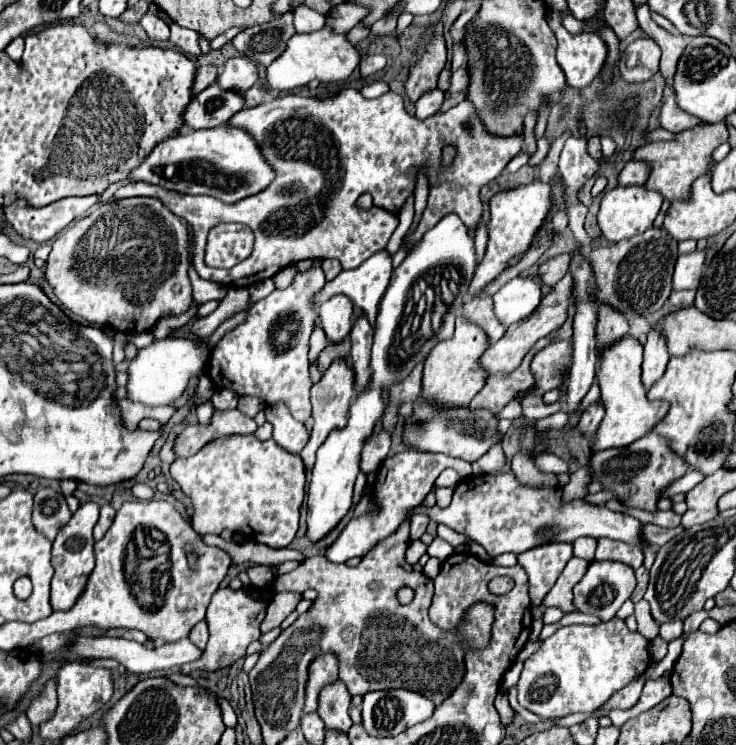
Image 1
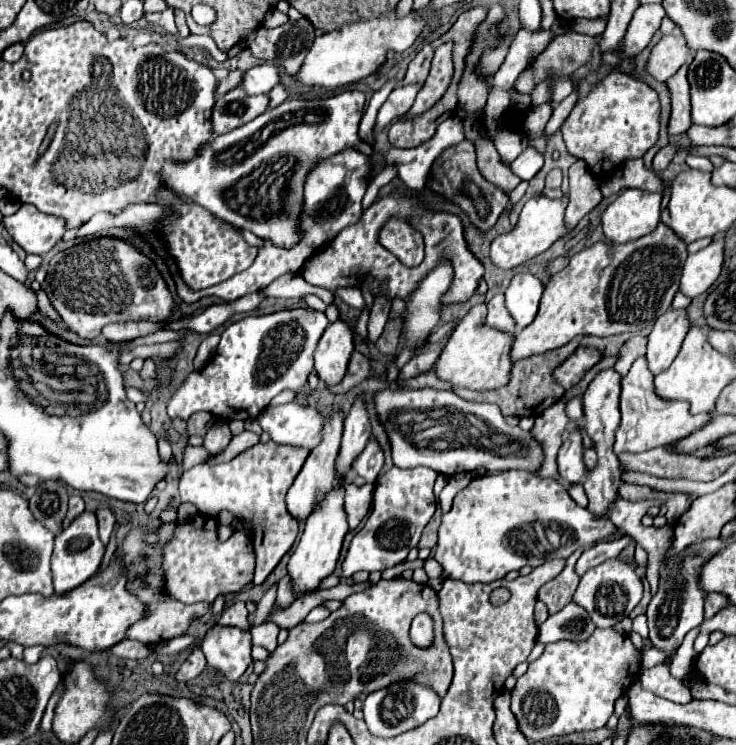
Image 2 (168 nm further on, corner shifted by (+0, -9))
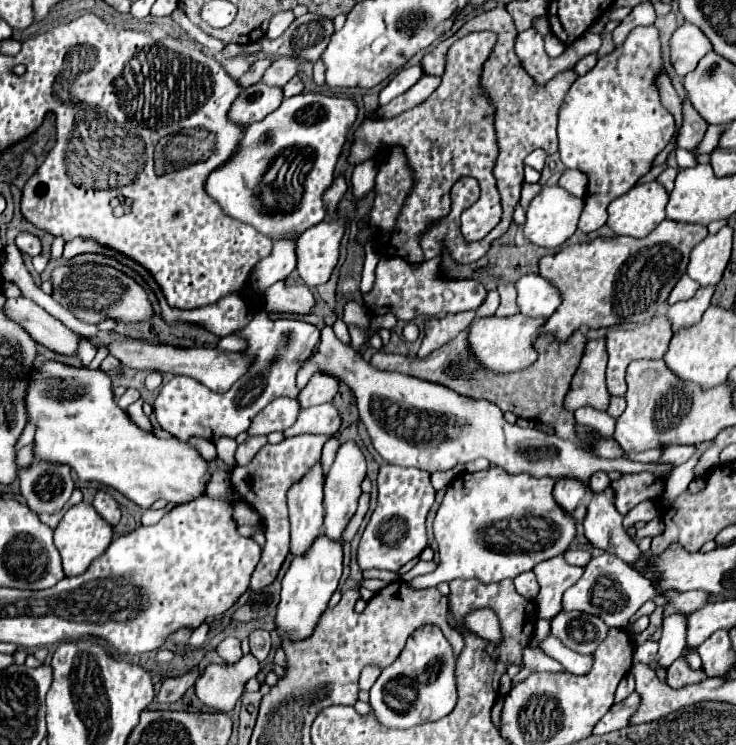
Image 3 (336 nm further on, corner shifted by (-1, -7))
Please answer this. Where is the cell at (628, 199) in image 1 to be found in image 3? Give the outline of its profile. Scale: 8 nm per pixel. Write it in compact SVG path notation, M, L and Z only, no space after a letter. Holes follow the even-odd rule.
M638 183L628 193L616 197L608 205L608 227L616 235L646 237L664 219L664 207L668 203L666 189L652 183Z

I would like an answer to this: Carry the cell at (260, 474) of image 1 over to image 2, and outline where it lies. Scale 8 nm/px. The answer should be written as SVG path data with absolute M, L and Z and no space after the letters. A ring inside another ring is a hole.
M275 441L257 443L245 453L237 455L233 461L223 465L197 465L189 471L183 471L179 491L181 501L193 503L201 513L217 517L221 509L233 511L237 519L253 523L253 547L257 555L255 579L253 585L261 585L267 575L277 567L281 557L291 549L297 537L297 521L285 509L285 493L293 485L297 473L301 471L305 459L309 457L309 447L291 447L279 445Z

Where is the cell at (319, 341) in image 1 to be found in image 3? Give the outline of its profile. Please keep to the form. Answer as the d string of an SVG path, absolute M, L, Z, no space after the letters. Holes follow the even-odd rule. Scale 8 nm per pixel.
M274 399L254 417L248 435L268 435L272 431L284 431L294 423L298 411L298 399Z

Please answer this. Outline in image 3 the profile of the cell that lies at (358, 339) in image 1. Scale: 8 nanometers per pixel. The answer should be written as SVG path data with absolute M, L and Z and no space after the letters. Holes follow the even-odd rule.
M346 441L340 445L336 453L336 461L330 467L326 475L326 485L324 485L324 505L326 505L326 517L324 517L324 531L330 539L340 541L340 535L348 523L348 519L354 515L358 497L360 497L360 483L366 477L366 459L362 455L362 449L354 441Z

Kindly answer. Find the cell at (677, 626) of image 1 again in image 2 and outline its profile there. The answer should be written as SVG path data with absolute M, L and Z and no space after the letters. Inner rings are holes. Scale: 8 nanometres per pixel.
M649 649L643 653L643 667L653 667L657 663L663 663L665 661L665 653L661 653L659 649Z

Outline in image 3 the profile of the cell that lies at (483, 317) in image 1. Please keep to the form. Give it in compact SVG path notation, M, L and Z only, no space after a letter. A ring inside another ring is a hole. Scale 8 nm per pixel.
M500 283L498 285L498 293L500 293L500 305L496 309L496 315L498 317L510 317L510 315L518 313L516 287L512 283Z

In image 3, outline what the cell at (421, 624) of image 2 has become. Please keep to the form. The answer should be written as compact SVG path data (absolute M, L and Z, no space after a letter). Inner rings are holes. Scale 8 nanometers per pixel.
M422 625L402 649L400 657L382 669L380 677L370 689L370 707L378 723L394 729L410 729L428 721L438 721L456 705L456 683L450 643L434 625Z

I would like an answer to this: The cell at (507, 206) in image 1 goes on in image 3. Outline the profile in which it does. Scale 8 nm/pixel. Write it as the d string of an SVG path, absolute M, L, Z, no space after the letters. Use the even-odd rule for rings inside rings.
M556 185L556 187L544 187L540 195L536 195L526 211L526 223L524 223L524 235L530 243L544 247L544 249L556 249L560 247L568 237L572 237L576 233L576 225L582 213L584 201L570 195L564 187Z

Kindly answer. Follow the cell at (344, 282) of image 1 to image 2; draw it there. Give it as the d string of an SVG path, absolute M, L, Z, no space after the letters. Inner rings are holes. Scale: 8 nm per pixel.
M369 441L365 451L361 453L361 457L357 457L353 471L357 475L361 475L367 483L375 483L381 467L383 467L383 451L379 449L377 441Z

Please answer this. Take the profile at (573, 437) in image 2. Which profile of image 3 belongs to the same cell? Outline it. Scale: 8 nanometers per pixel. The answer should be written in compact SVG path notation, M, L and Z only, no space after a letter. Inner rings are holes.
M556 479L554 499L568 513L576 509L576 505L586 497L586 493L588 493L588 487L578 479Z

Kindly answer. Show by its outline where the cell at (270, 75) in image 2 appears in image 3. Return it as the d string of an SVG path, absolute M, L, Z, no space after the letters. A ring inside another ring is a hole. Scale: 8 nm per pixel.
M278 57L274 63L266 69L266 75L262 75L262 83L270 87L284 87L296 73L300 71L300 65L292 57Z

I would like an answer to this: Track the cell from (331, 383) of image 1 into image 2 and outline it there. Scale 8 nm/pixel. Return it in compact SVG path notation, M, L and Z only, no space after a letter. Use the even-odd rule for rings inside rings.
M333 413L329 415L329 421L325 423L325 429L323 429L323 441L311 451L311 455L307 457L303 469L299 471L295 483L291 485L291 489L287 491L287 497L285 497L285 503L287 503L287 511L297 519L297 521L305 521L315 505L331 491L333 487L333 463L337 459L337 449L339 449L339 441L341 441L341 429L343 429L343 415L341 413Z

